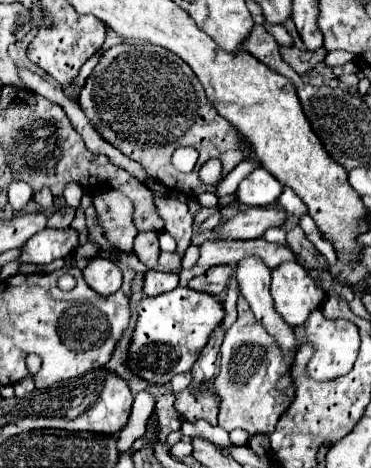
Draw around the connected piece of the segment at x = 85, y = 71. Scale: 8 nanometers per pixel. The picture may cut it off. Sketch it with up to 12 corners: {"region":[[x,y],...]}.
{"region":[[96,53],[92,59],[84,63],[74,83],[84,85],[86,77],[98,65],[98,59],[102,55]]}

